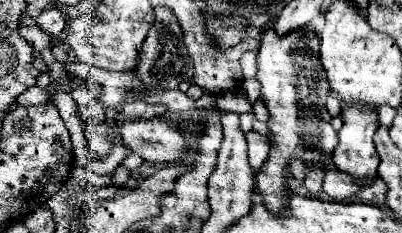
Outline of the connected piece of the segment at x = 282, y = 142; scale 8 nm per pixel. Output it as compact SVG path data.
M276 16L272 18L272 22L270 22L270 28L268 30L262 30L262 36L260 36L260 48L258 48L258 74L256 74L256 80L260 82L260 92L262 92L262 98L264 98L264 106L268 108L268 128L270 128L270 154L268 154L268 160L264 162L264 166L258 170L258 194L262 196L262 200L264 200L264 204L266 204L266 208L270 208L270 212L274 212L276 216L286 216L286 204L288 204L288 192L290 192L290 188L288 188L288 178L290 178L290 166L292 166L292 162L294 160L302 160L302 162L306 162L306 164L312 164L312 166L326 166L328 164L328 160L326 160L326 156L330 156L332 152L334 152L334 148L336 148L336 144L338 144L338 132L330 126L330 114L328 114L328 110L326 110L326 98L330 96L330 84L326 84L326 72L322 72L322 62L318 60L318 44L320 44L320 38L318 38L318 34L314 34L312 30L308 30L308 26L306 28L302 28L302 32L290 32L290 36L278 36L276 32L274 32L274 20L276 20Z

